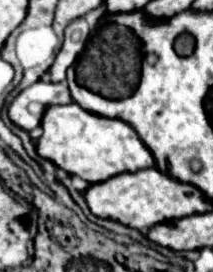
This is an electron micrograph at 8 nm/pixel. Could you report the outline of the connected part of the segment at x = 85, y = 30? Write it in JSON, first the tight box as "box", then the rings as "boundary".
{"box":[49,17,89,81],"boundary":[[[83,17],[71,21],[65,29],[65,43],[55,57],[55,63],[49,69],[51,81],[65,81],[65,71],[75,63],[77,55],[83,51],[89,37],[89,25]]]}

